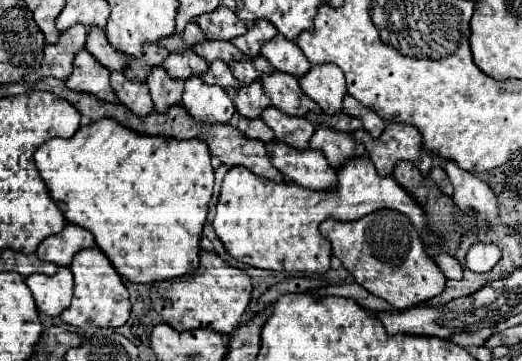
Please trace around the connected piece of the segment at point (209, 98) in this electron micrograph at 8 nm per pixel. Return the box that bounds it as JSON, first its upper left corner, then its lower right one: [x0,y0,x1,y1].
[182,75,234,123]

